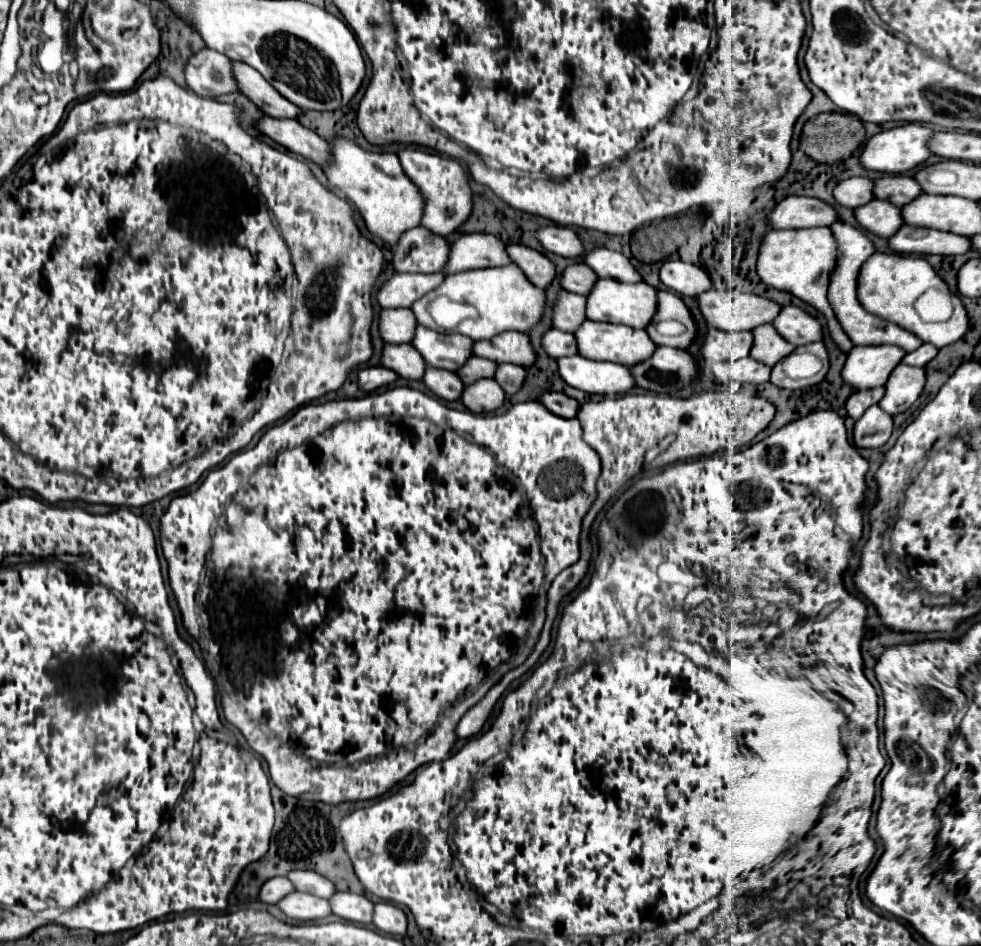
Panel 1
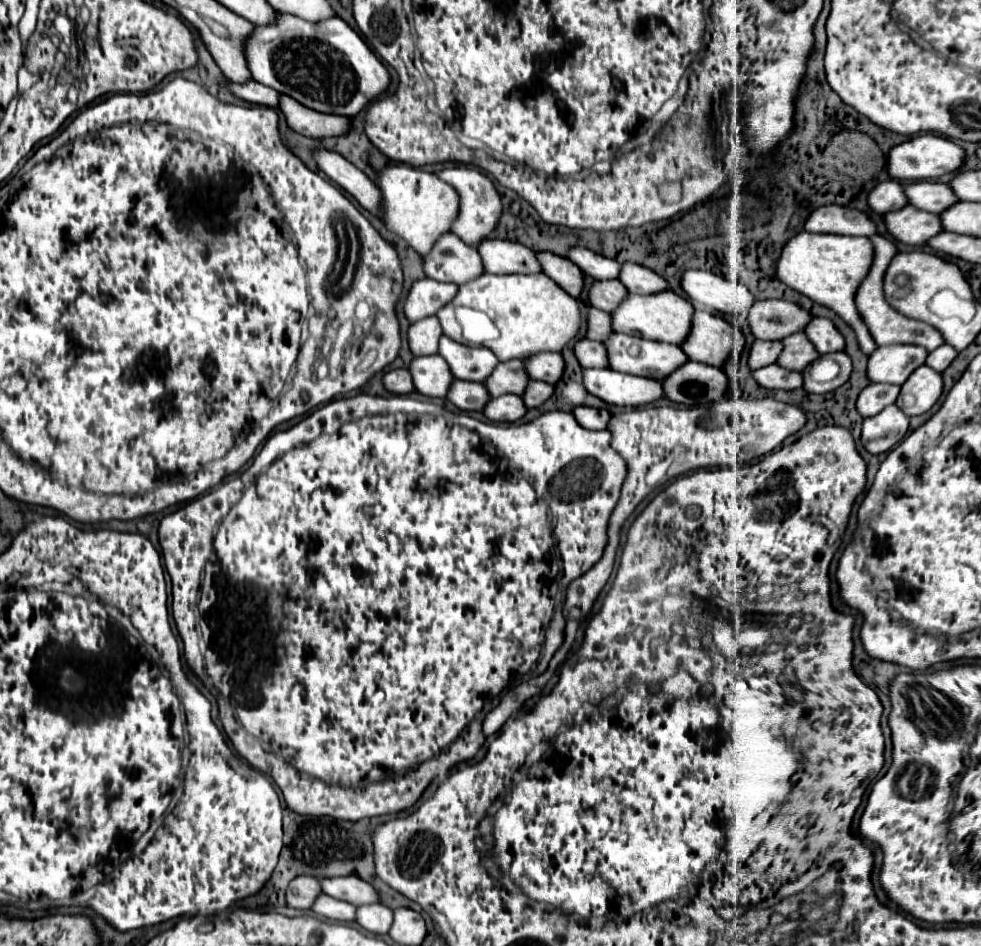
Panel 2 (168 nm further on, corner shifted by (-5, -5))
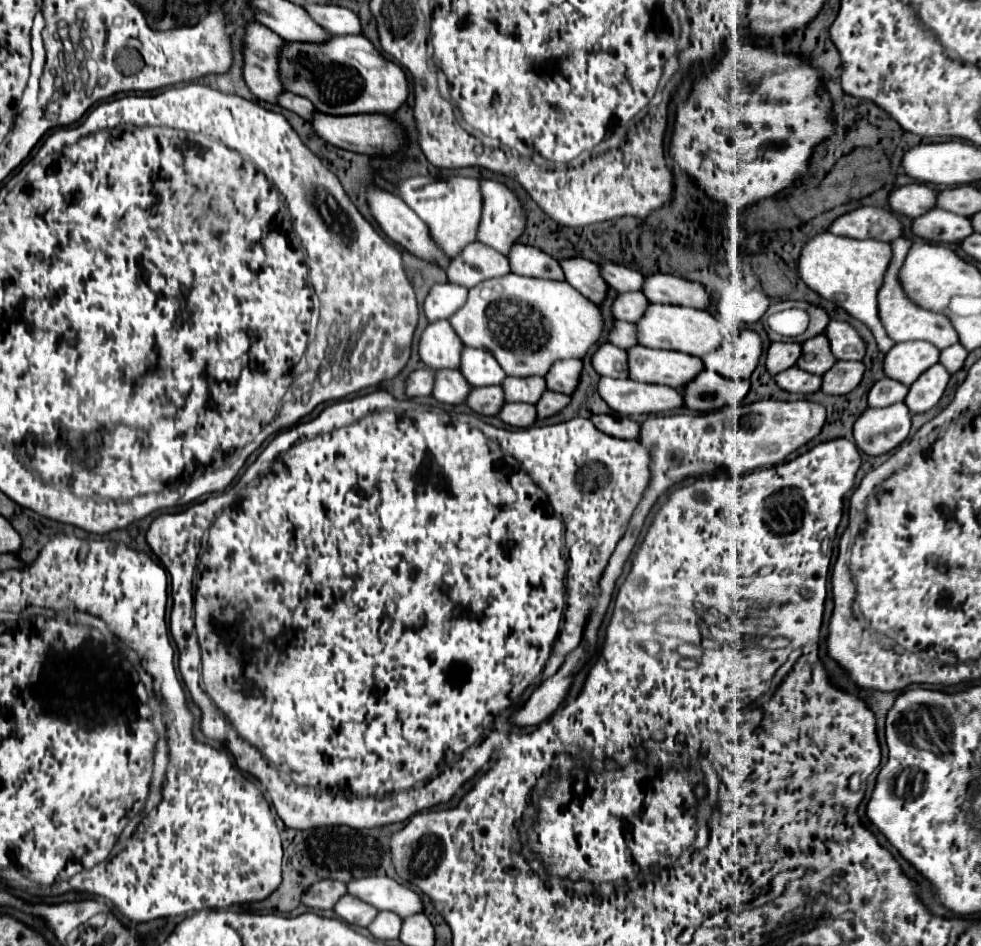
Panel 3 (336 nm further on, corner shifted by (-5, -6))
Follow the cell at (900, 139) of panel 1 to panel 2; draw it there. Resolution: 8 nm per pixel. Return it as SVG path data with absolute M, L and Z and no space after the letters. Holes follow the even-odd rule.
M926 133L926 135L918 135L914 139L908 139L900 145L894 145L888 153L888 175L892 179L898 181L922 181L922 179L936 179L944 173L952 173L956 171L964 161L964 151L962 147L958 147L954 141Z

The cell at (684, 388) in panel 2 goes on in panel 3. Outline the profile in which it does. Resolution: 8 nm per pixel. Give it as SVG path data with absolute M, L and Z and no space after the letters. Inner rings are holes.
M700 372L690 384L684 388L684 404L698 412L714 412L728 404L738 404L746 398L750 390L750 382L736 382L732 378Z

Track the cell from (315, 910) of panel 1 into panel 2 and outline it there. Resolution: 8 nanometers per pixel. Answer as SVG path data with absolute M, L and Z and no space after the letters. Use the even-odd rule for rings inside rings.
M320 895L314 905L312 905L312 911L320 917L326 917L326 919L332 919L332 921L354 921L354 911L356 907L346 903L346 901L338 901L334 897L328 897L328 895Z

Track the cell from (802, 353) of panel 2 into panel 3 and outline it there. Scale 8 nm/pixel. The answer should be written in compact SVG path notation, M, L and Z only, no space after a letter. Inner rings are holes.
M824 334L802 344L802 358L798 360L798 368L822 376L822 374L826 374L826 370L830 370L834 366L834 362L836 362L836 358L834 358L834 354L830 350L830 342Z

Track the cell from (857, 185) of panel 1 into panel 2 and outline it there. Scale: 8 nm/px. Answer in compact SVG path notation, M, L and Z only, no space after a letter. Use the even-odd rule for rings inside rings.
M884 181L878 183L870 193L868 193L868 207L874 213L888 213L894 209L902 209L908 205L908 199L904 197L904 187L898 181Z

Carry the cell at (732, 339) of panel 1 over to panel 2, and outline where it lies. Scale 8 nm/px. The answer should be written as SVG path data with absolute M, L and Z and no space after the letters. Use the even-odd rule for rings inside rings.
M756 339L750 347L750 353L748 353L748 367L754 371L754 369L760 369L760 367L766 367L766 365L772 365L778 355L780 355L780 341L760 341Z

